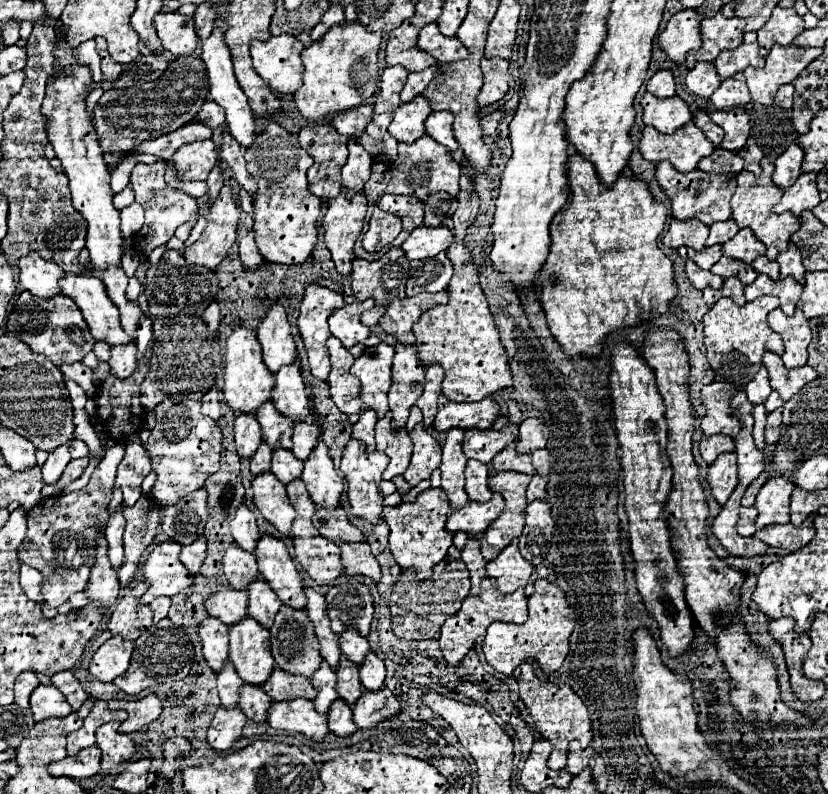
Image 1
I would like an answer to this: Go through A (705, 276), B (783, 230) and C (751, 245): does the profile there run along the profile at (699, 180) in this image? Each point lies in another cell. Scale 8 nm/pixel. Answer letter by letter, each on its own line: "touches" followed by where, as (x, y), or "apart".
A: apart
B: touches (732, 195)
C: apart

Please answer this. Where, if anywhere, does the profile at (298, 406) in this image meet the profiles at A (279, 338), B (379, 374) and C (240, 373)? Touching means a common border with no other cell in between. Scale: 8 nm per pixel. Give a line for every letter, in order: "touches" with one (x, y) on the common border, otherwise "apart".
A: touches (284, 365)
B: apart
C: touches (272, 387)

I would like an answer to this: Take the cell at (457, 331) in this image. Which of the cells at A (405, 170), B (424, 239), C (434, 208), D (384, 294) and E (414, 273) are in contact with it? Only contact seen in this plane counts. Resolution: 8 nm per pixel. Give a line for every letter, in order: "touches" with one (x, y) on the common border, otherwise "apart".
A: touches (458, 183)
B: touches (452, 240)
C: touches (456, 207)
D: apart
E: touches (452, 268)

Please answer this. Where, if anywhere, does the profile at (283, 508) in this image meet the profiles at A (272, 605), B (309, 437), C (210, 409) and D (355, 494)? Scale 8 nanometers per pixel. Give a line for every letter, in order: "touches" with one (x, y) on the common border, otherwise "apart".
A: apart
B: apart
C: apart
D: apart

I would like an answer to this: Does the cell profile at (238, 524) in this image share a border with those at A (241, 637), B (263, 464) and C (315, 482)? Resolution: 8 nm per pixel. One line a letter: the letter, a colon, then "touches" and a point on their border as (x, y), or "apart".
A: apart
B: apart
C: apart

